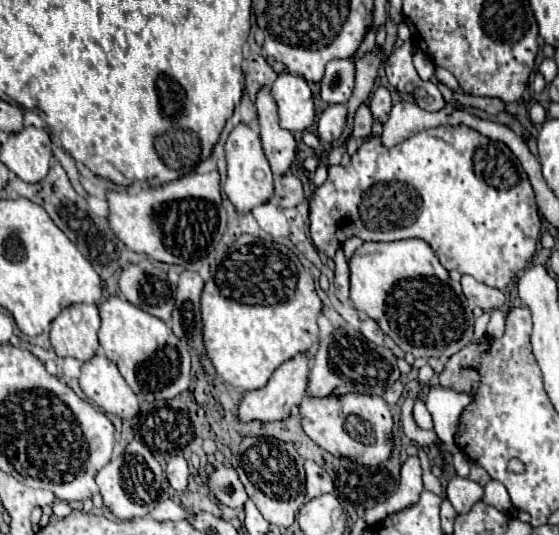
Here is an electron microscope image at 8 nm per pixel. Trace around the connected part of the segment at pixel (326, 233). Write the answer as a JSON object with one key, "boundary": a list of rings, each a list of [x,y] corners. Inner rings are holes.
{"boundary":[[[441,125],[420,131],[418,135],[412,135],[410,139],[402,141],[404,149],[392,149],[392,151],[390,147],[382,145],[382,139],[378,135],[370,135],[352,155],[348,167],[330,165],[328,179],[316,187],[310,199],[310,235],[316,249],[324,253],[328,259],[334,259],[336,251],[350,237],[360,237],[362,241],[376,241],[376,243],[418,237],[424,239],[434,249],[440,263],[448,271],[456,269],[462,275],[472,275],[474,279],[490,287],[504,289],[518,273],[526,269],[526,265],[536,253],[536,243],[540,239],[540,227],[542,227],[538,217],[538,207],[532,185],[524,171],[522,171],[524,179],[520,179],[516,187],[508,191],[494,189],[486,181],[474,175],[472,161],[474,149],[484,149],[484,147],[508,149],[508,147],[498,141],[492,143],[482,135],[478,135],[474,141],[470,141],[468,147],[464,147],[464,143],[460,143],[460,135],[466,131],[472,135],[472,129],[468,129],[466,125],[458,125],[458,127]]]}

